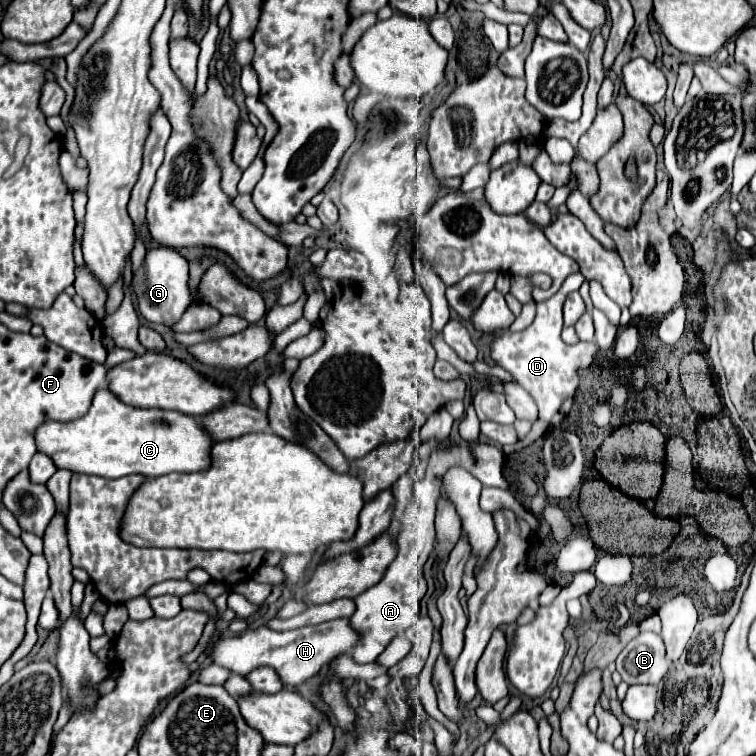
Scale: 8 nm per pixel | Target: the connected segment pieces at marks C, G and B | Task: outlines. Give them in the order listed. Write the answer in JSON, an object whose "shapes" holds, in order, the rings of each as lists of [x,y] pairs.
{"shapes":[[[[99,388],[93,396],[89,412],[71,422],[45,422],[35,432],[37,450],[51,456],[57,468],[67,468],[71,472],[95,474],[103,478],[123,478],[129,474],[143,474],[147,478],[165,476],[171,472],[201,472],[213,464],[211,450],[215,440],[207,434],[203,424],[187,414],[161,410],[161,408],[135,408],[121,402],[109,388]]],[[[153,246],[147,250],[145,264],[135,274],[131,282],[131,290],[137,298],[139,312],[149,322],[161,322],[165,326],[173,326],[181,320],[187,308],[193,304],[193,296],[189,290],[189,264],[179,256],[177,250],[169,250],[163,246]]],[[[641,632],[617,658],[617,672],[627,684],[659,684],[667,668],[663,640],[653,632]]]]}

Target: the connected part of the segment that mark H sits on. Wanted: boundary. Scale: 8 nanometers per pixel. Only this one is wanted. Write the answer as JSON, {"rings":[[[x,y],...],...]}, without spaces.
{"rings":[[[335,618],[323,624],[303,626],[289,632],[275,632],[267,626],[261,626],[255,630],[247,630],[245,634],[235,638],[211,640],[205,652],[211,654],[215,664],[225,666],[241,676],[247,676],[257,666],[271,666],[281,676],[283,686],[297,688],[309,678],[313,678],[325,664],[333,662],[333,658],[353,650],[357,642],[361,642],[361,634],[349,624],[349,618]]]}

